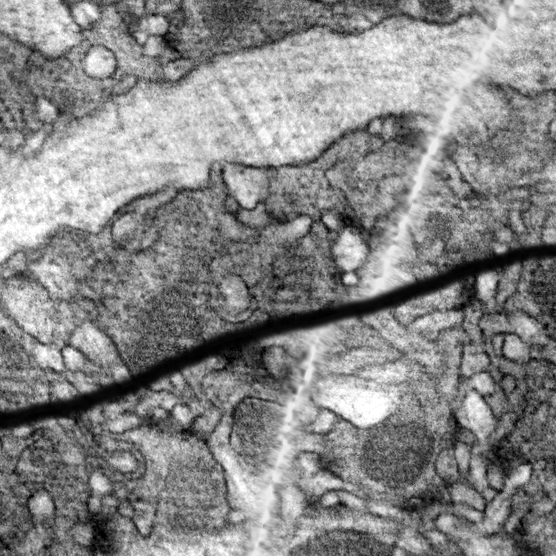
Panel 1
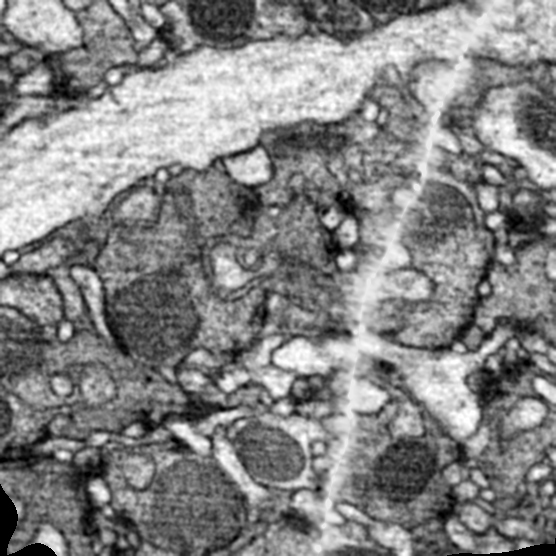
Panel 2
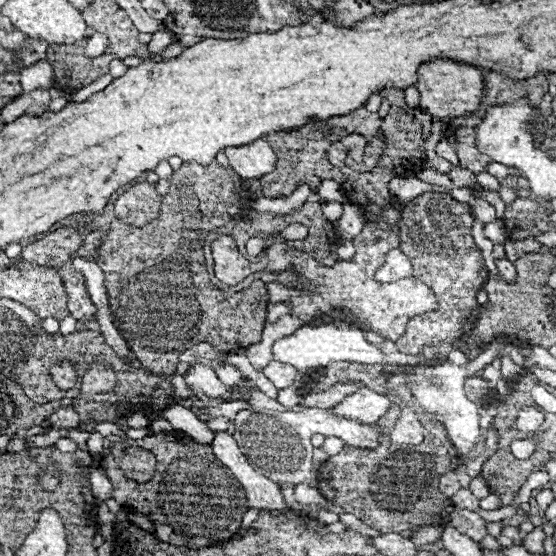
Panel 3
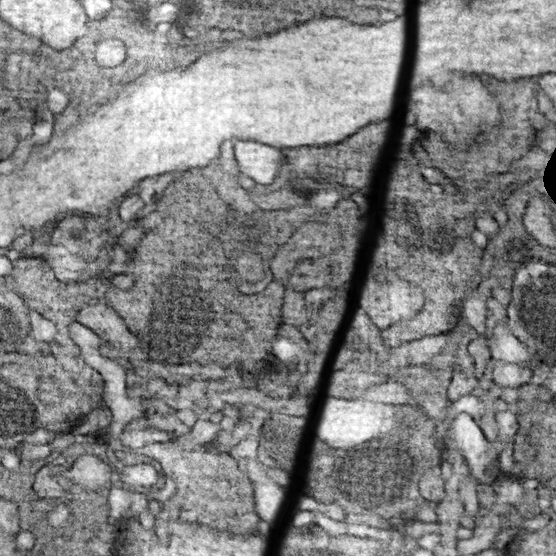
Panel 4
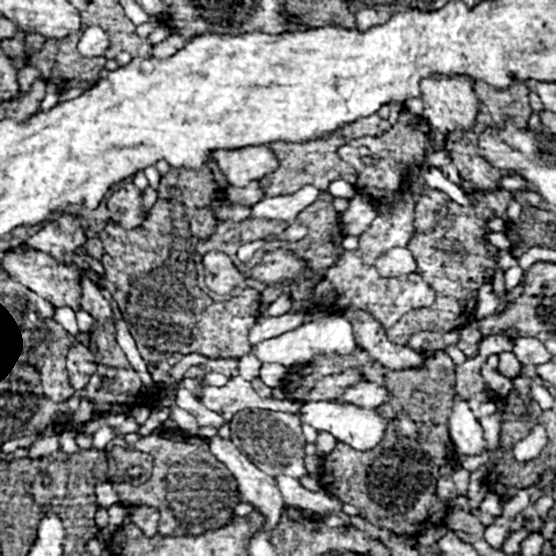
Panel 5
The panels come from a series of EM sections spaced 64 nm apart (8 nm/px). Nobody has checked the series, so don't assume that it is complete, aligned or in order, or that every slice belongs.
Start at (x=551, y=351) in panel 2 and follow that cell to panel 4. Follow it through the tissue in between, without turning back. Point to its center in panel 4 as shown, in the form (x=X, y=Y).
(x=508, y=349)

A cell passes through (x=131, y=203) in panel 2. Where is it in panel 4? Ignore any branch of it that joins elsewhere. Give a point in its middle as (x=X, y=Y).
(x=133, y=211)

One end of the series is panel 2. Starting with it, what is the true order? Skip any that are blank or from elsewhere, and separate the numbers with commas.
2, 3, 5, 1, 4

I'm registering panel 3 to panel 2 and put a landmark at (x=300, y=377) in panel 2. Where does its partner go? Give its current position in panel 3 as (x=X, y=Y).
(x=302, y=369)

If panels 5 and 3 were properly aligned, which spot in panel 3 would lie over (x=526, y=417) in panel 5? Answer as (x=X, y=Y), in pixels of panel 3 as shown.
(x=530, y=420)

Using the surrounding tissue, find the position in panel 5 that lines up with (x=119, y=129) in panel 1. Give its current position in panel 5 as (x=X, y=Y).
(x=113, y=108)

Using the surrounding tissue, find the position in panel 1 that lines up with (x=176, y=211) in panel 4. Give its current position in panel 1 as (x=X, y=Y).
(x=167, y=234)

